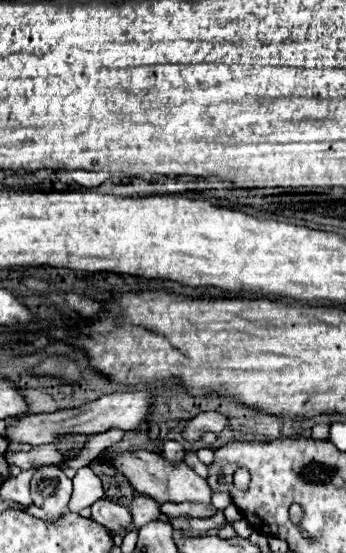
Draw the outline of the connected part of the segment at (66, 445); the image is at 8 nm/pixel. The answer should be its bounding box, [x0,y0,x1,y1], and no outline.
[56,435,86,453]

